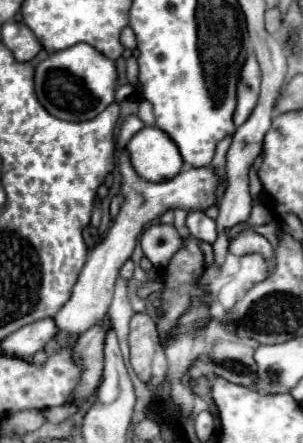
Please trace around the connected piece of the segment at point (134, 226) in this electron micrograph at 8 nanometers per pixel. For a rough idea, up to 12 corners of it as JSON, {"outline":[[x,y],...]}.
{"outline":[[120,157],[124,205],[54,315],[80,337],[106,317],[142,227],[216,203],[212,167],[150,183]]}

